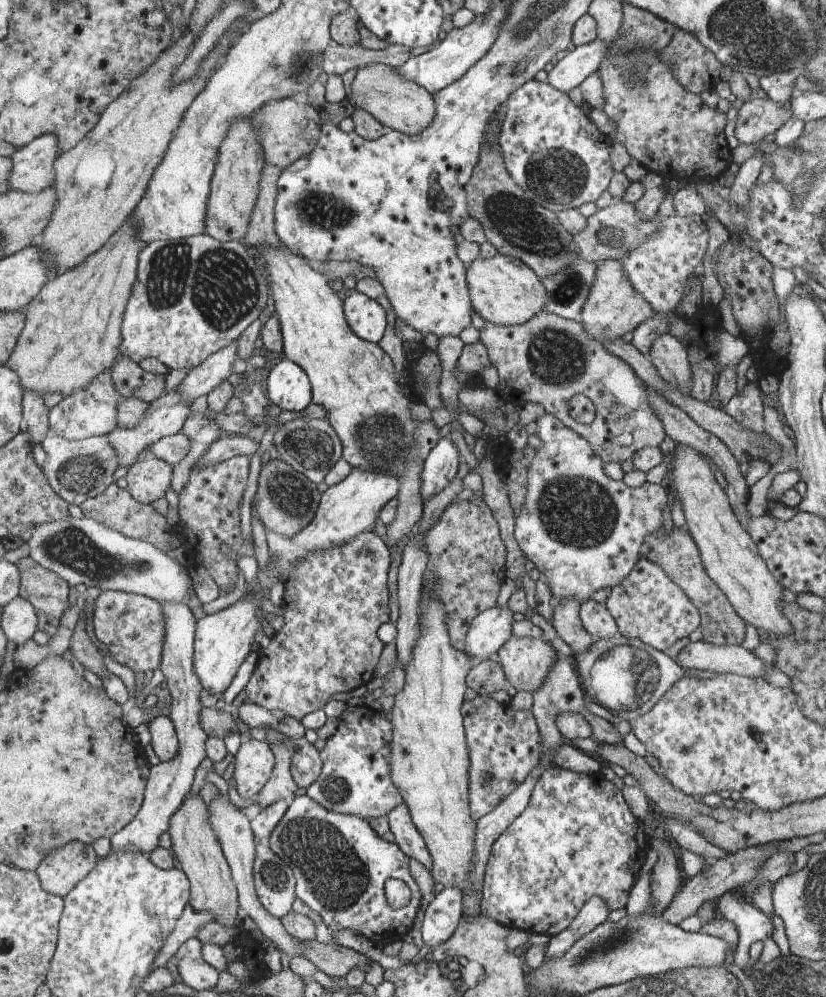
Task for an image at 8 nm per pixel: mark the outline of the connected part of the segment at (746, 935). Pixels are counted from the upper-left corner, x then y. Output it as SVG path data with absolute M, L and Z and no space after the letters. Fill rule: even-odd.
M733 892L724 893L716 900L716 911L737 926L739 941L734 951L734 962L749 976L748 968L753 964L749 948L757 940L763 941L772 936L774 927L771 918L745 898L734 896Z

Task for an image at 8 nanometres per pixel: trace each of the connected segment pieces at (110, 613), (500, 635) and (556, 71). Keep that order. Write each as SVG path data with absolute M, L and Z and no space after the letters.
M102 591L95 600L92 620L98 640L106 644L107 654L112 658L134 673L158 668L160 660L163 660L167 616L157 600L126 591Z
M493 606L479 612L470 623L464 652L474 662L498 652L512 635L513 612L505 606Z
M597 38L588 44L577 46L552 68L548 73L548 82L558 90L568 92L592 73L598 72L606 54L607 44Z

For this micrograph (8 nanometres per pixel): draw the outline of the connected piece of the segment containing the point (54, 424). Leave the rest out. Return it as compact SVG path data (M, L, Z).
M113 366L100 373L88 385L64 397L49 412L50 434L70 440L82 440L110 434L117 426L117 408L124 400L112 378Z

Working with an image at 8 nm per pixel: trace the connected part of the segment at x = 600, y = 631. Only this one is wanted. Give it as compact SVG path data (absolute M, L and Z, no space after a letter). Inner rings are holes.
M590 598L580 605L582 624L594 640L612 638L619 631L616 619L605 605Z

